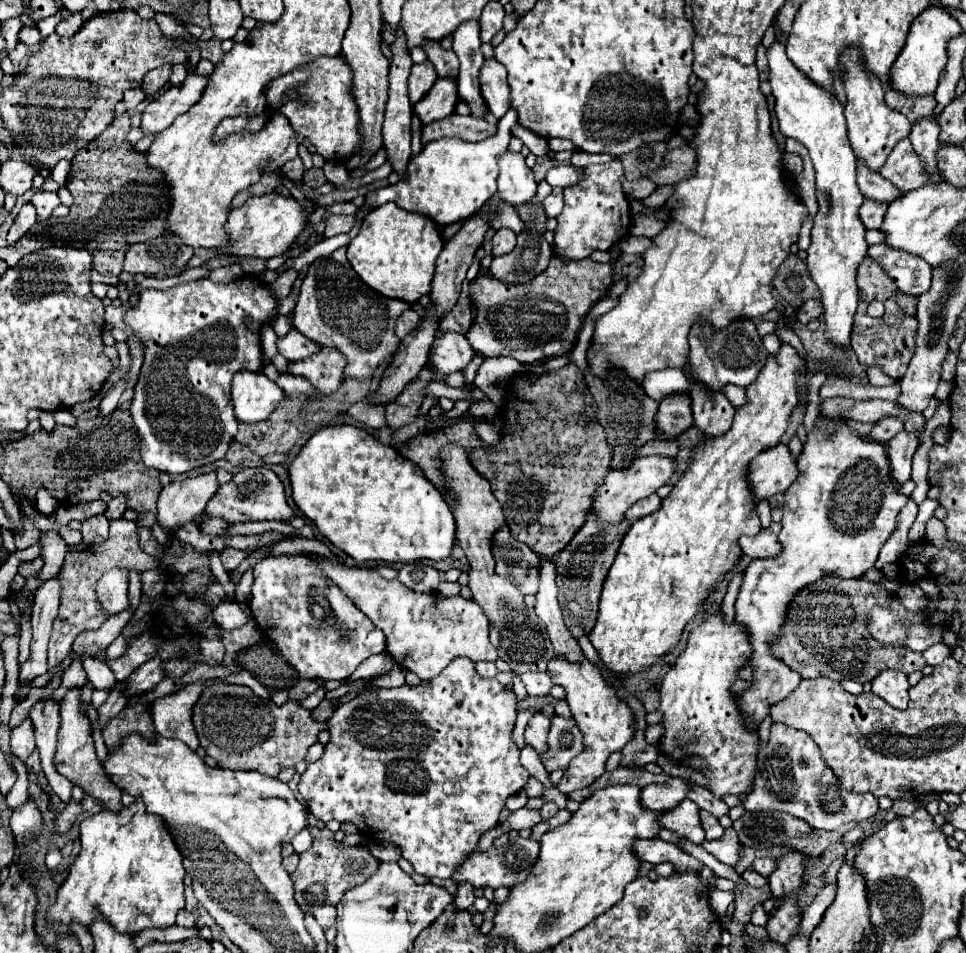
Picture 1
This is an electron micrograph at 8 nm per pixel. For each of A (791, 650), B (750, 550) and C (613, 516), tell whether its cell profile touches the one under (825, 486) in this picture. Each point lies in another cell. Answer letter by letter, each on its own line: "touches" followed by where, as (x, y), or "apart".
A: touches (788, 611)
B: touches (779, 543)
C: apart

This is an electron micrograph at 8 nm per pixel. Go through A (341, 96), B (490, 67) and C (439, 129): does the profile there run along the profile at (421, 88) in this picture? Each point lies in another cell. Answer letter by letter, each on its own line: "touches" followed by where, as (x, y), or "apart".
A: apart
B: apart
C: apart

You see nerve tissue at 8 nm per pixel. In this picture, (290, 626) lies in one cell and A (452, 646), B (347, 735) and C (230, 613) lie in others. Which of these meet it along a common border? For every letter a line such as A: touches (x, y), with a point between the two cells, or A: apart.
A: touches (350, 600)
B: apart
C: touches (250, 609)

